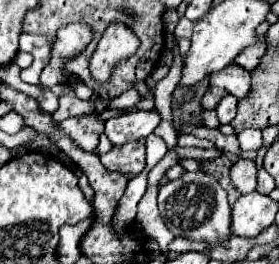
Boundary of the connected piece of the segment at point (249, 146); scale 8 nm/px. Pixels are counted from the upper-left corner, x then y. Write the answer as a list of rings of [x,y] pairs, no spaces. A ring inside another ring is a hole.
[[[239,135],[239,143],[243,151],[257,153],[263,147],[263,135]]]

